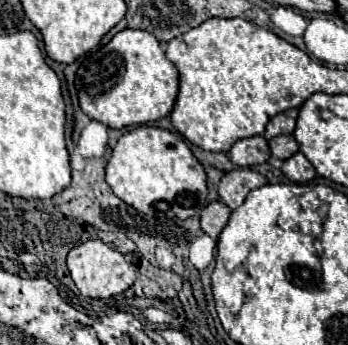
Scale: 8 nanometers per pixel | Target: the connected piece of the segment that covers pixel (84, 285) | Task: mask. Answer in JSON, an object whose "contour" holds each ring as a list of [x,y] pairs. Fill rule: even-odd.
{"contour":[[[90,239],[78,247],[72,247],[66,255],[66,265],[68,265],[68,271],[70,271],[72,281],[76,283],[78,291],[84,297],[92,297],[92,299],[106,299],[112,295],[120,295],[128,287],[132,287],[136,281],[136,267],[132,263],[128,263],[122,253],[110,249],[102,241]]]}

